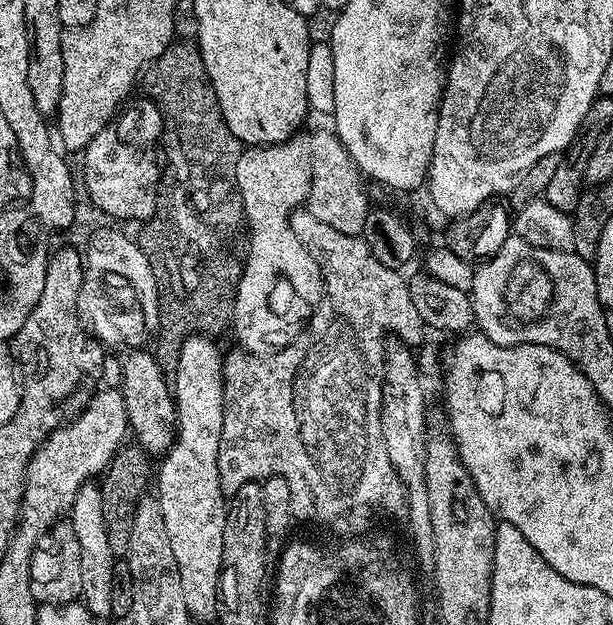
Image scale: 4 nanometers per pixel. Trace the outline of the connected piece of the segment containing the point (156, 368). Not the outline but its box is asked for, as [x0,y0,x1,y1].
[121,352,175,458]

